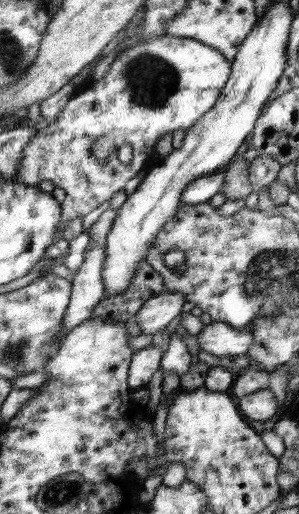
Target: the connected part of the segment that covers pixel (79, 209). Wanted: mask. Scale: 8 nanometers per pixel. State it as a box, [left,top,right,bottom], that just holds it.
[18,34,233,242]

